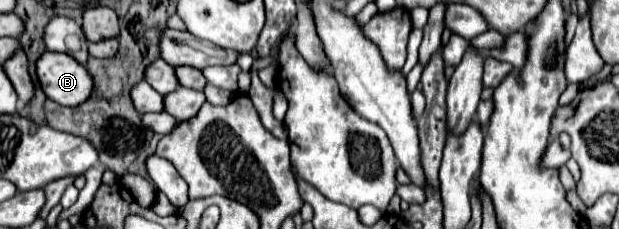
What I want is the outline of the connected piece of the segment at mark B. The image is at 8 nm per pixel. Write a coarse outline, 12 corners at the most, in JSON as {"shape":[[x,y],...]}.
{"shape":[[43,52],[37,80],[61,106],[91,94],[89,72],[69,54]]}

